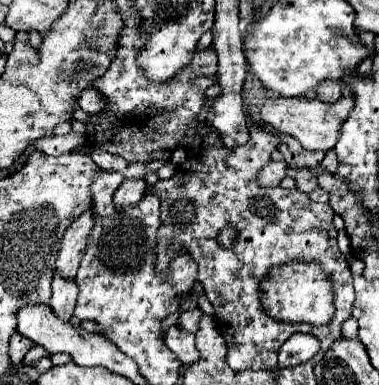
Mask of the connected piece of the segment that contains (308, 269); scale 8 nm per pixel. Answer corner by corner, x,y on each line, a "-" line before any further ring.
293,260
283,266
273,266
273,272
269,272
259,284
259,298
263,310
281,322
307,322
315,326
327,326
335,314
329,276
315,262

